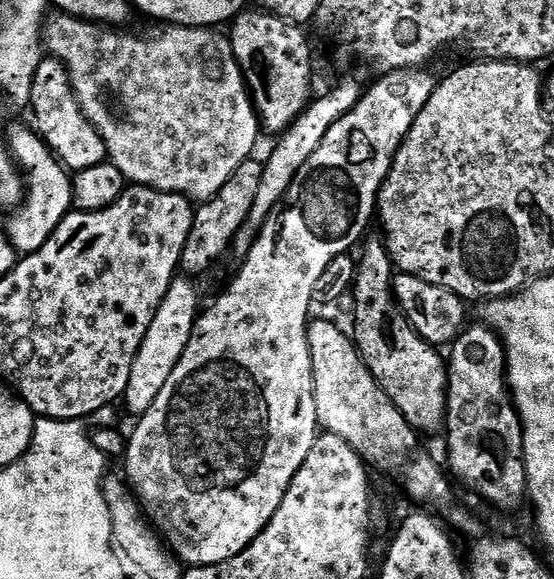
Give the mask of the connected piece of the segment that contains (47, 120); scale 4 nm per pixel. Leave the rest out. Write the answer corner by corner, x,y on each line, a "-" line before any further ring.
43,58
32,78
32,98
29,111
34,112
33,127
46,141
47,148
54,153
63,168
71,173
88,170
88,166
107,163
106,147
98,131
82,113
70,85
70,75
60,61

